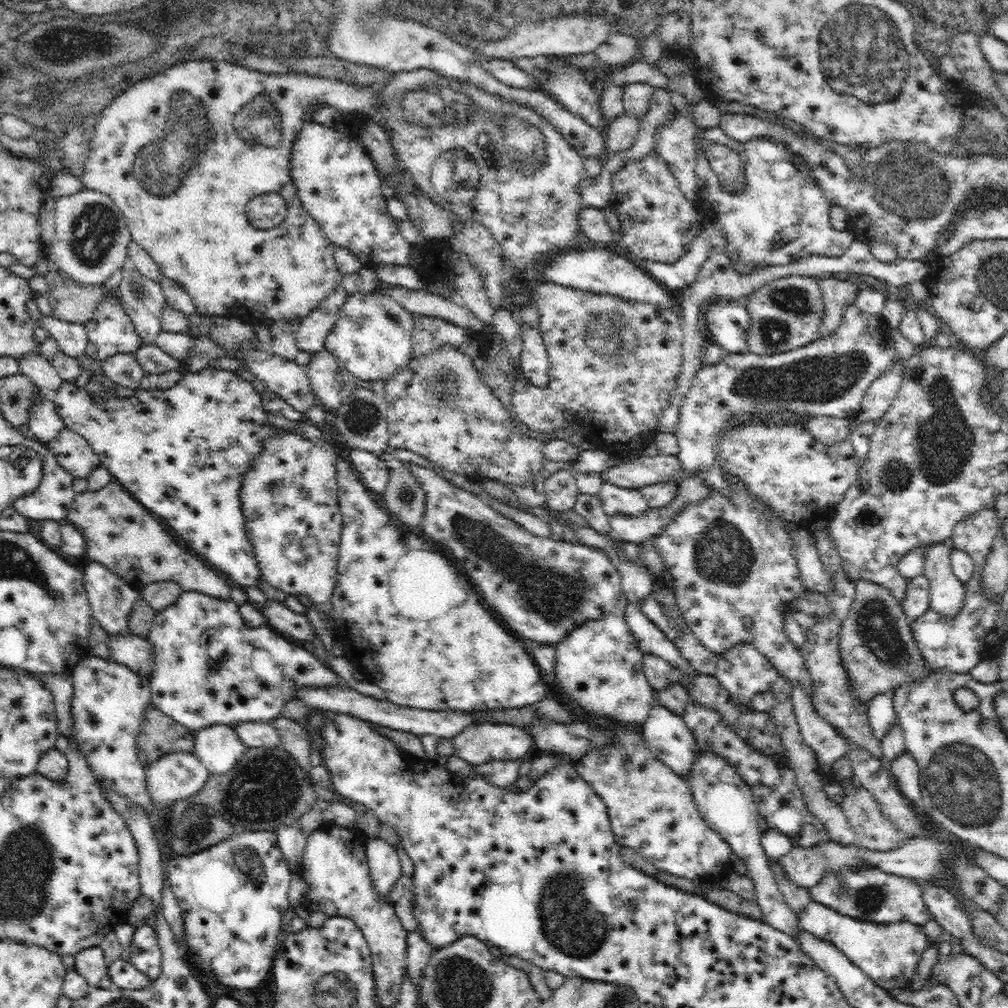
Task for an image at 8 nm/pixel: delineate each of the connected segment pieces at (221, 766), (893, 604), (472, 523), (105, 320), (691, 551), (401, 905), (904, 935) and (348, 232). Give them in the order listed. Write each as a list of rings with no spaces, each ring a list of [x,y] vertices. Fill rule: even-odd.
[[[214,724],[195,732],[195,754],[211,775],[230,771],[246,750],[230,725]]]
[[[868,580],[853,584],[851,607],[840,627],[839,651],[852,693],[860,704],[867,704],[874,696],[892,692],[902,684],[919,681],[930,674],[925,670],[924,659],[900,602],[888,588]]]
[[[406,463],[426,494],[422,530],[436,542],[436,548],[450,548],[454,560],[480,588],[486,604],[500,616],[510,630],[539,644],[556,645],[560,640],[588,620],[600,620],[618,604],[623,592],[617,568],[604,549],[589,547],[580,542],[553,540],[524,529],[522,525],[490,507],[486,498],[458,488],[434,469],[416,463]]]
[[[118,298],[100,302],[96,316],[88,320],[88,345],[85,355],[104,362],[114,354],[137,353],[142,343],[135,326]]]
[[[727,482],[730,496],[722,496],[710,489],[708,498],[700,499],[676,513],[652,539],[660,558],[673,576],[676,602],[685,624],[695,634],[698,642],[710,652],[721,655],[738,643],[750,643],[766,655],[778,674],[804,686],[812,700],[811,674],[804,663],[804,656],[786,635],[784,616],[788,605],[805,590],[794,555],[794,537],[788,531],[784,517],[772,511],[764,501],[749,492],[745,483],[738,486]]]
[[[401,874],[396,884],[392,887],[388,899],[395,908],[395,913],[401,920],[402,926],[407,931],[417,932],[417,920],[412,914],[412,899],[414,896],[414,885],[412,879],[406,874]]]
[[[810,900],[803,912],[798,912],[798,926],[812,932],[816,938],[831,942],[883,989],[907,987],[916,974],[922,952],[926,950],[927,936],[922,925],[908,921],[878,924],[861,921]]]
[[[307,120],[302,123],[289,159],[290,174],[302,207],[316,220],[330,242],[348,249],[363,266],[410,265],[413,246],[402,237],[399,221],[388,213],[387,198],[381,189],[379,173],[364,144],[334,128]]]

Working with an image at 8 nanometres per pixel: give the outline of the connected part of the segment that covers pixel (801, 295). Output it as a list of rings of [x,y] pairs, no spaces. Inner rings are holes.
[[[788,276],[768,282],[746,296],[749,314],[747,328],[748,353],[774,355],[807,346],[818,338],[824,314],[824,301],[818,280],[802,276]]]

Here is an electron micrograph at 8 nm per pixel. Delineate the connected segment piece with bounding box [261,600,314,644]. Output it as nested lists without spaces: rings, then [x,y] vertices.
[[[267,600],[261,609],[268,618],[268,624],[272,625],[273,630],[282,637],[293,643],[298,641],[299,644],[314,642],[311,623],[304,615],[295,615],[286,604],[270,600]]]

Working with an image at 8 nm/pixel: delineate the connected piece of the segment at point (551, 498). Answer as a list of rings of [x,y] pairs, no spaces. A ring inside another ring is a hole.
[[[569,468],[554,472],[545,480],[545,506],[554,513],[573,510],[578,496],[576,477]]]

